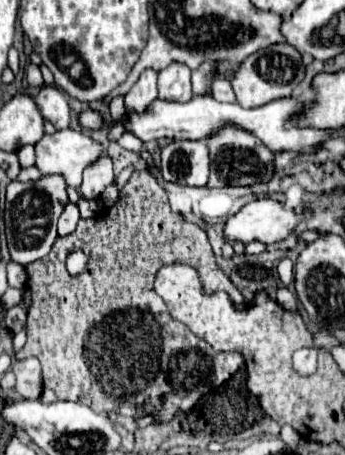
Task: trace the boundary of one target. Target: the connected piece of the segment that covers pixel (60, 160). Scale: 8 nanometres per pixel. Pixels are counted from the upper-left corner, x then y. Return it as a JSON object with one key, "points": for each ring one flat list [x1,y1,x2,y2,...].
{"points":[[72,128,44,134,36,144,36,168,42,174,62,174,72,188,82,184,82,170,100,156,104,156,102,144]]}

